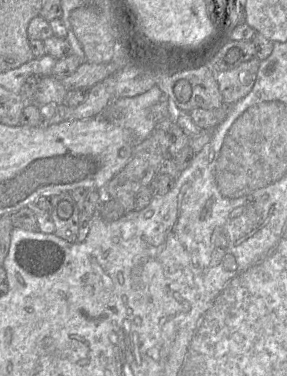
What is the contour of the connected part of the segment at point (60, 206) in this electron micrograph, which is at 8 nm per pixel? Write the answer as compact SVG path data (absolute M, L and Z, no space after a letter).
M62 192L45 197L51 197L50 217L55 226L54 234L69 243L74 243L78 234L80 211L70 193Z

